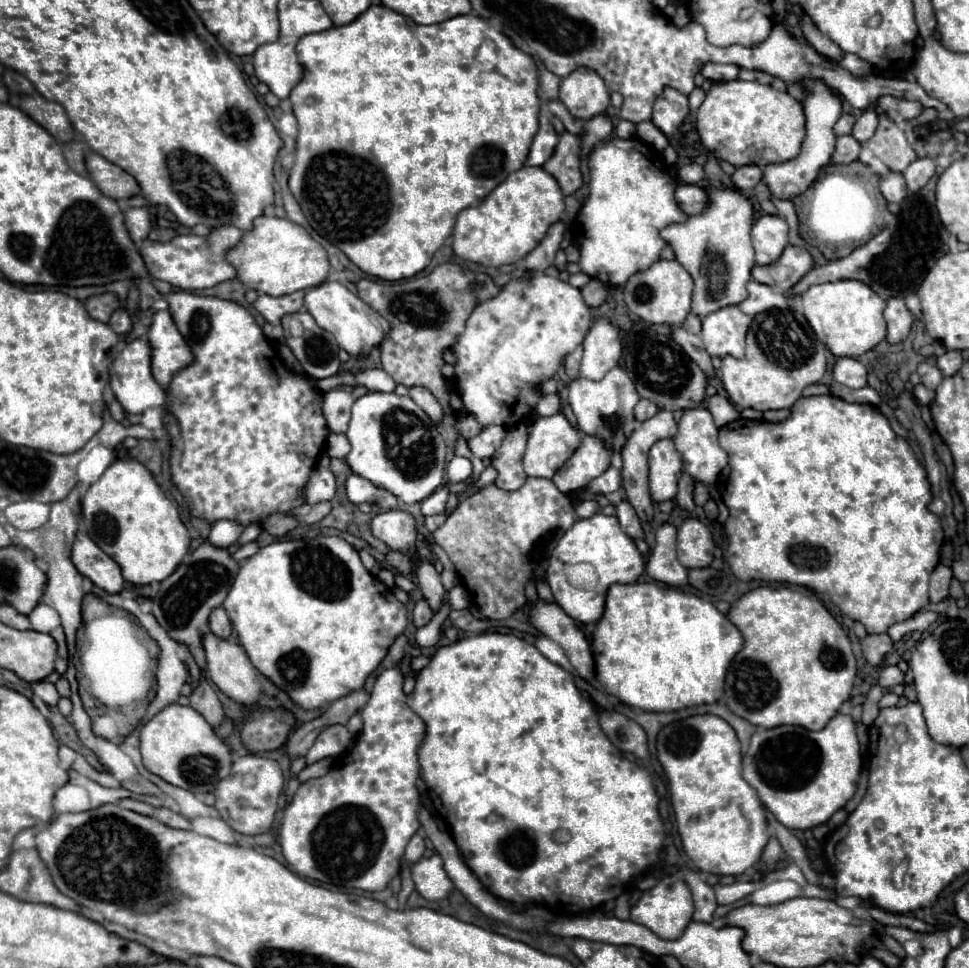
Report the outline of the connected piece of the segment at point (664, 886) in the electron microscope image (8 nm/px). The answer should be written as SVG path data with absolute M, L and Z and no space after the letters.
M666 875L652 889L644 891L644 895L638 899L638 903L630 911L630 921L648 927L658 937L672 939L672 937L680 937L680 933L690 923L692 913L694 913L694 903L692 903L692 893L686 881L676 875Z

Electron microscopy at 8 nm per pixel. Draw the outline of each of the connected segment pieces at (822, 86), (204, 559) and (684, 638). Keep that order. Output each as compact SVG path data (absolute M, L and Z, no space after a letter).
M804 79L802 87L804 87L802 107L804 107L804 115L806 115L806 139L800 147L800 153L798 153L798 157L790 159L790 161L772 163L772 165L764 167L764 181L768 183L772 195L778 199L792 199L792 197L804 193L810 187L810 183L818 177L820 169L830 165L830 157L832 157L834 145L836 145L834 123L842 115L842 99L836 93L832 93L832 89L820 79Z
M204 541L196 551L186 555L178 569L166 577L160 583L158 595L152 599L152 613L164 625L164 629L170 633L170 637L178 643L186 643L198 663L200 669L206 667L204 661L204 649L202 649L202 635L208 627L208 615L214 607L222 605L222 601L228 595L228 589L232 587L232 581L238 573L240 565L230 557L226 549L212 547L208 541Z
M655 582L610 585L606 609L592 635L594 673L602 689L630 707L644 711L678 711L704 703L716 703L724 695L724 673L732 657L742 649L744 639L736 625L722 615L712 603L679 588Z

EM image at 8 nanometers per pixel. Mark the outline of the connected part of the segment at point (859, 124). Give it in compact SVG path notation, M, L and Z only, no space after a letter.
M866 109L866 111L858 117L852 135L854 135L860 143L866 143L866 141L874 135L876 125L878 125L878 115L876 115L876 111L874 111L874 109Z

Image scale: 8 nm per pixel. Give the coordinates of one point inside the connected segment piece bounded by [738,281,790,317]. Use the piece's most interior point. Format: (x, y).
(760, 297)

